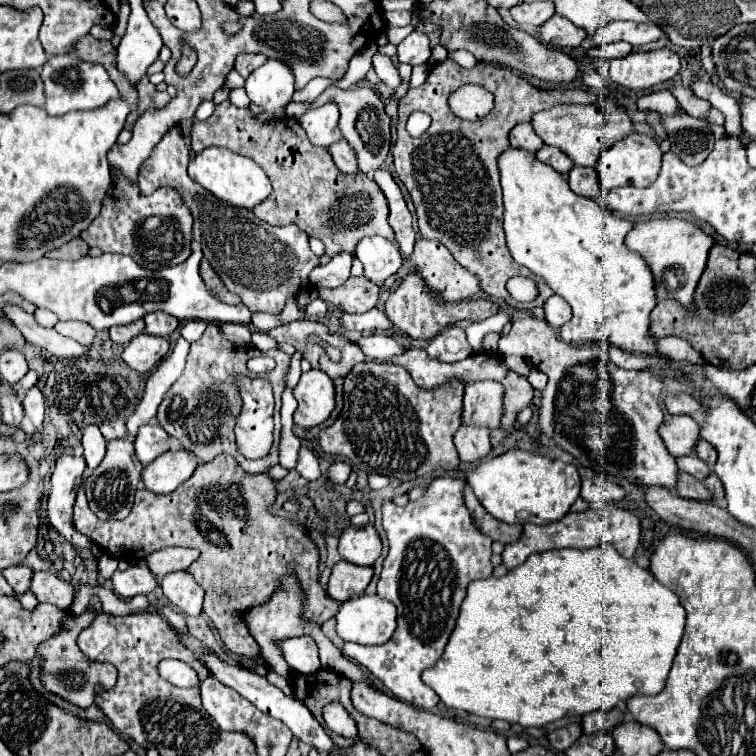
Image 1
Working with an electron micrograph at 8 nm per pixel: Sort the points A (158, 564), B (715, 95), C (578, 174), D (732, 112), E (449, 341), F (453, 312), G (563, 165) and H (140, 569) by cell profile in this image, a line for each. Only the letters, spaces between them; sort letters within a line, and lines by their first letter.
A
B D
C
E
F
G
H

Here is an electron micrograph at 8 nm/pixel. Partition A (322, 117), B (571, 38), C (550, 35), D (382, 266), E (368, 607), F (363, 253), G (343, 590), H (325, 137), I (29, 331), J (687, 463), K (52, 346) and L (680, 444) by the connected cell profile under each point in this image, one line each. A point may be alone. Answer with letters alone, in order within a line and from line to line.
A H
B C
D F
E
G
I K
J
L

